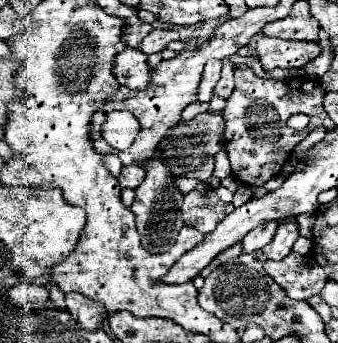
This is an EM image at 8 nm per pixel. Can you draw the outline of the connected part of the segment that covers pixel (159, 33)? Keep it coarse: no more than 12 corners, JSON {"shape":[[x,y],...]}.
{"shape":[[156,28],[138,44],[144,54],[162,52],[178,40],[176,30]]}

